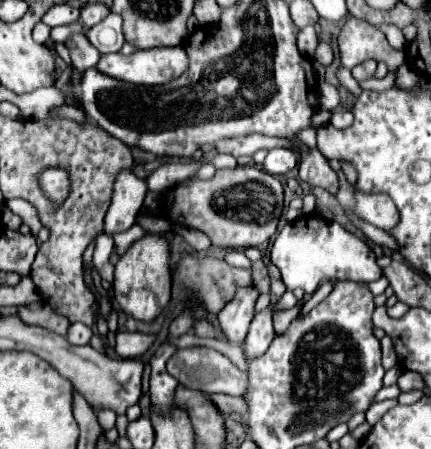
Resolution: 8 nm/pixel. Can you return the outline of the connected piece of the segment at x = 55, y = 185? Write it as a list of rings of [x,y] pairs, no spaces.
[[[46,169],[40,175],[40,187],[54,203],[62,203],[68,195],[68,175],[66,175],[66,171]]]

